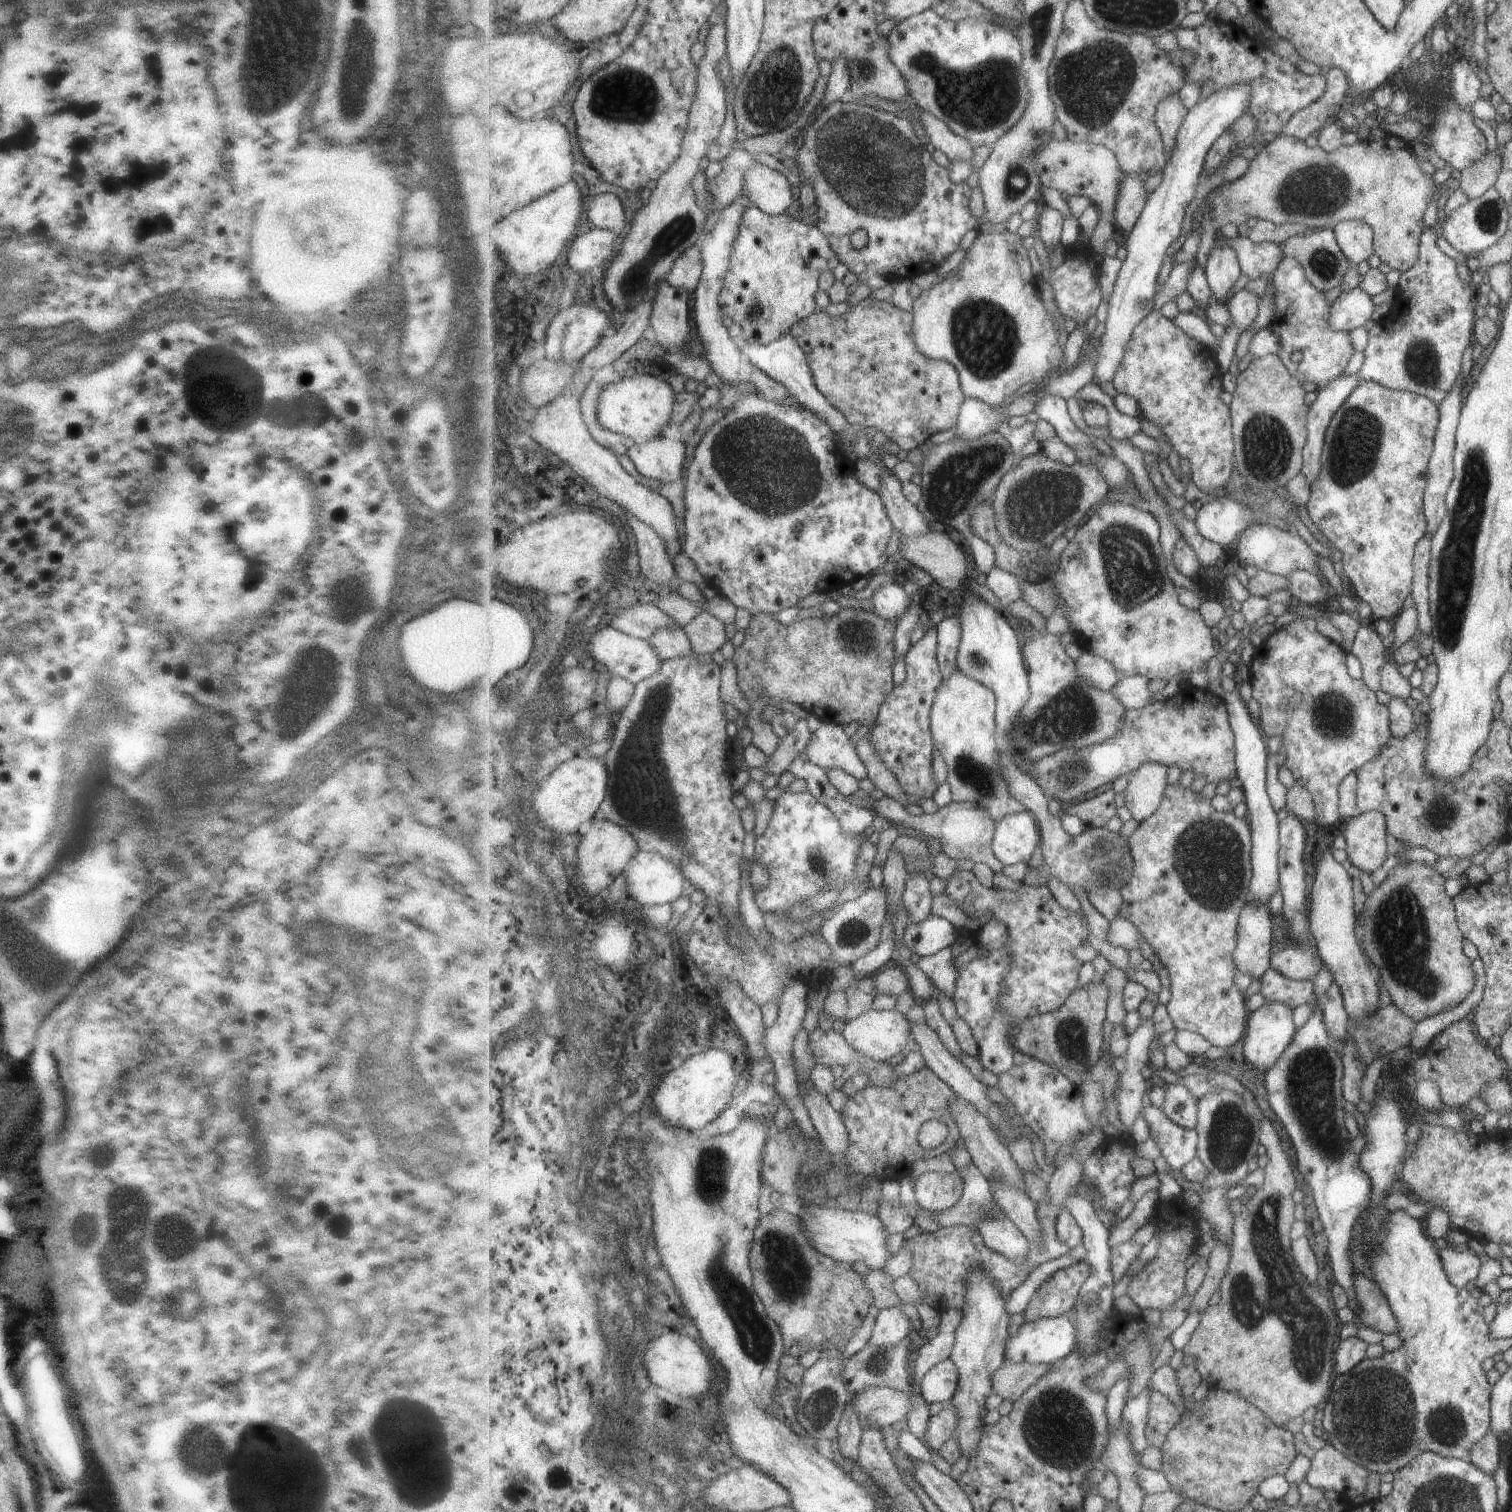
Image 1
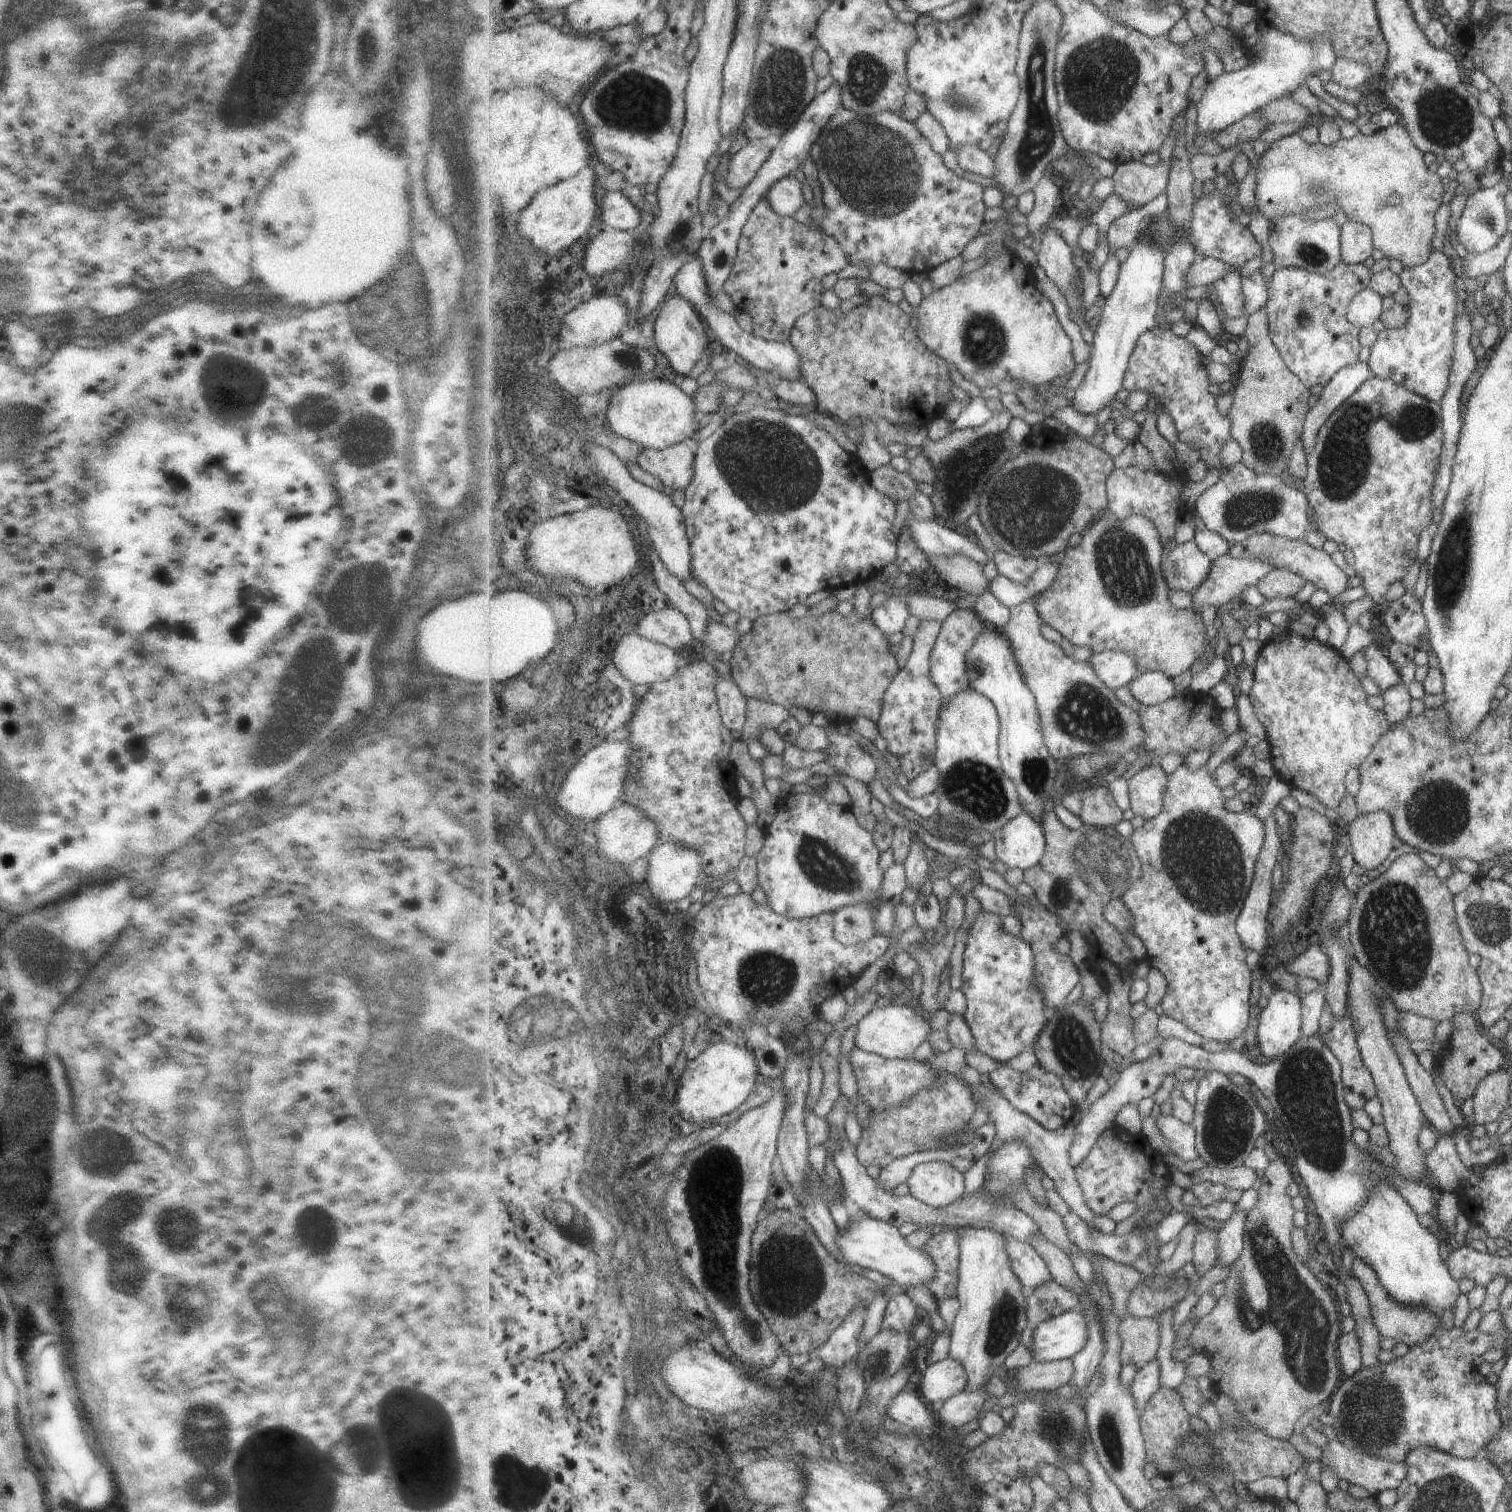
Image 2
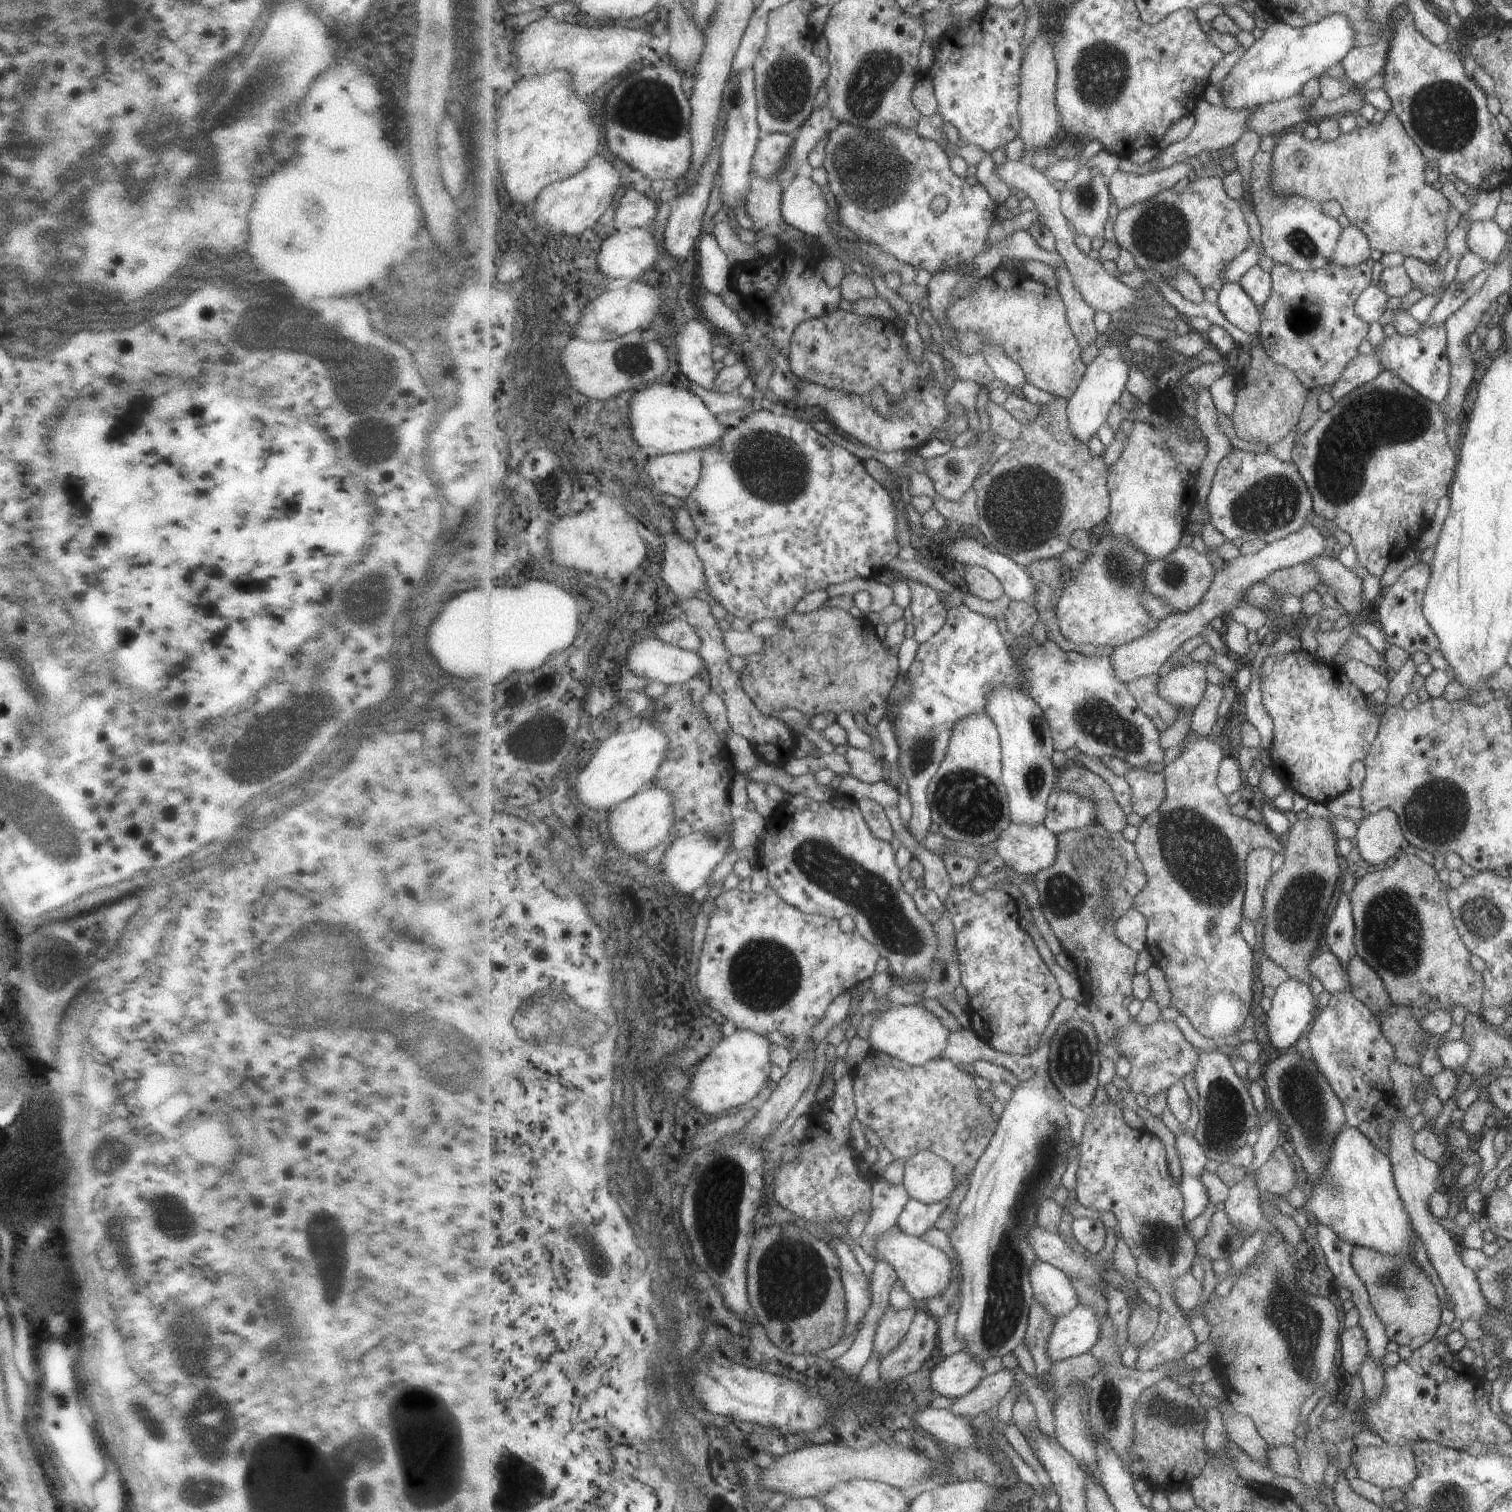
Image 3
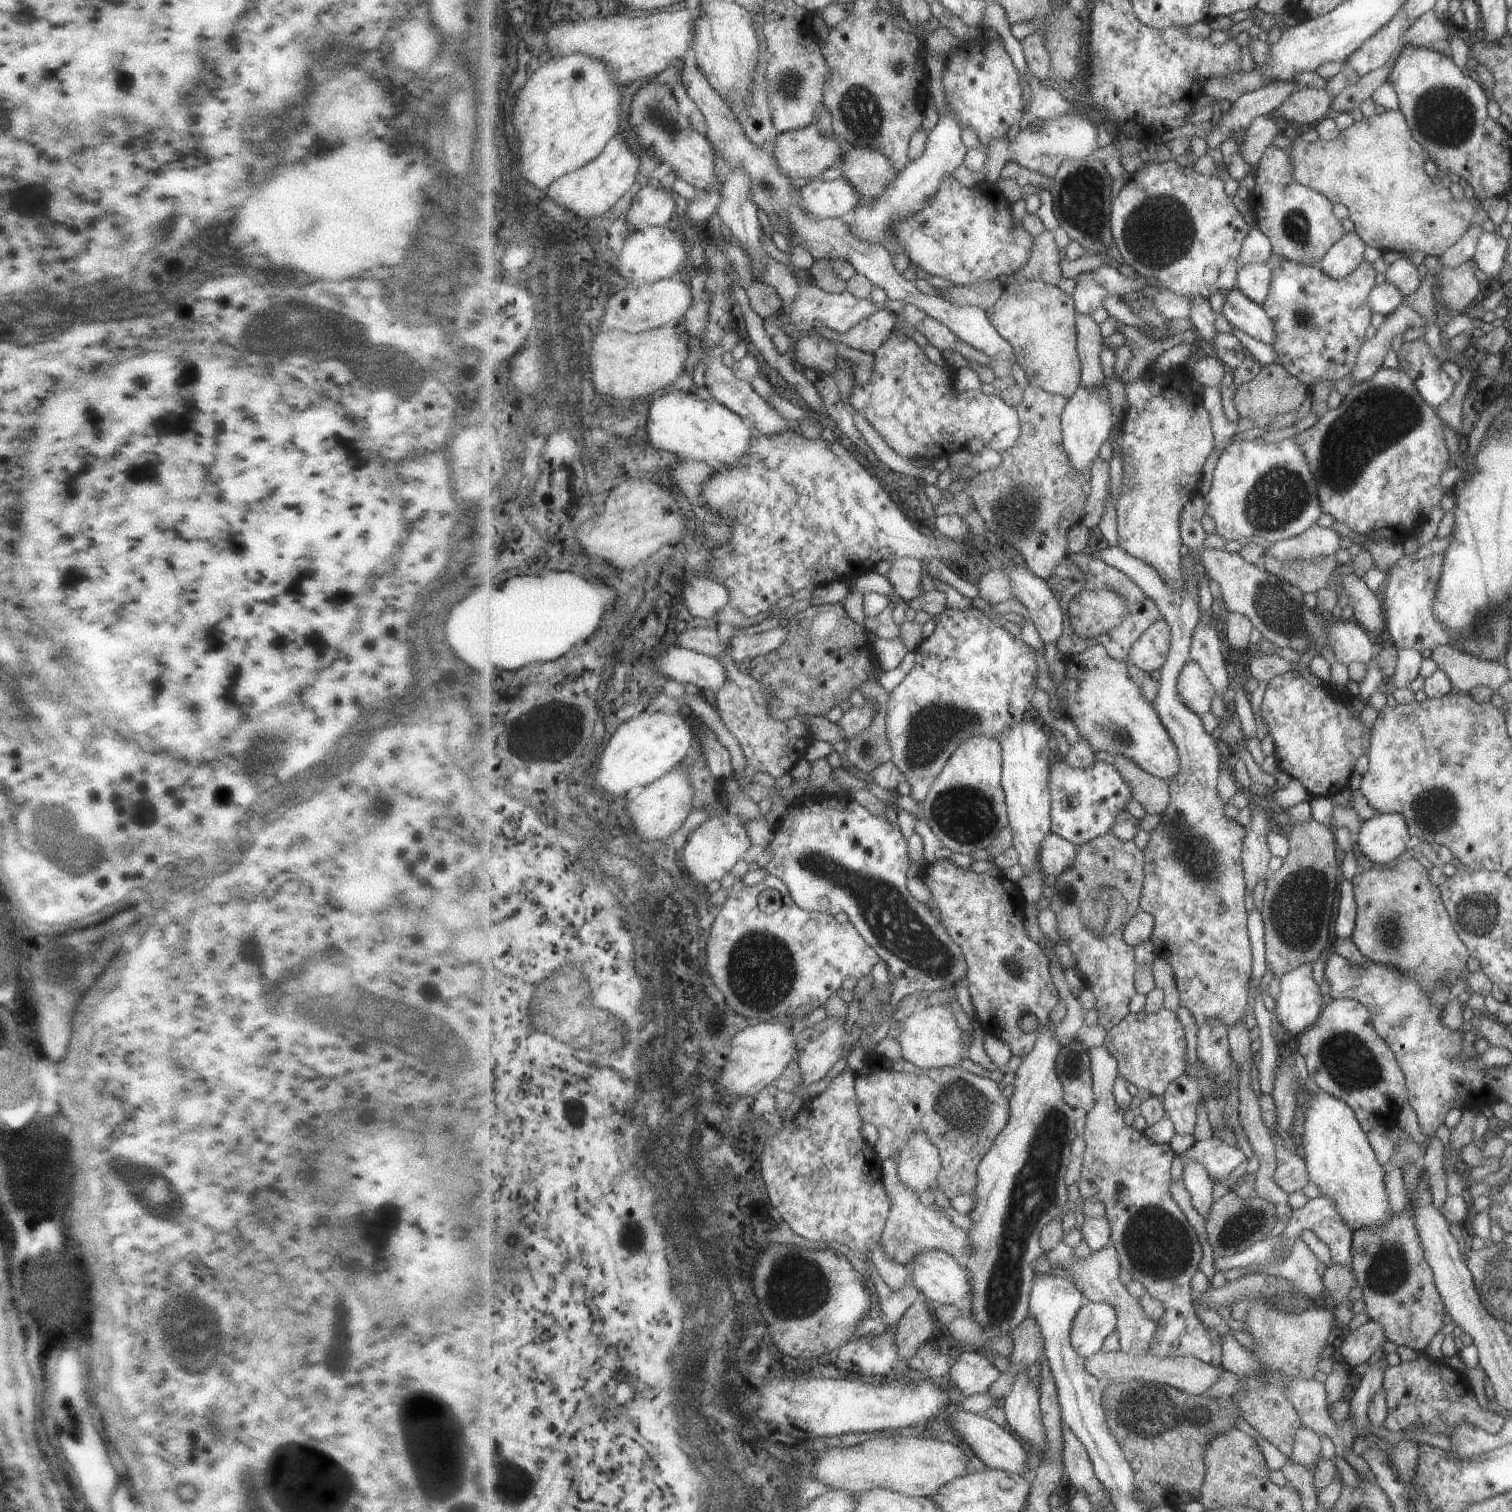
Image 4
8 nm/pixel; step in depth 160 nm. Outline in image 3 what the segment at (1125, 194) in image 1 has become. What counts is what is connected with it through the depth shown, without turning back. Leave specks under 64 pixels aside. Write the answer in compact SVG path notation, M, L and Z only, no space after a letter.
M1200 101L1193 113L1197 122L1192 130L1189 131L1189 136L1183 138L1181 141L1175 141L1166 150L1160 150L1156 171L1170 168L1173 164L1184 163L1187 158L1198 156L1201 152L1215 155L1216 151L1235 145L1239 141L1239 138L1248 130L1247 120L1259 108L1261 108L1261 105L1255 106L1255 108L1241 108L1239 110L1239 108L1211 106L1209 102Z

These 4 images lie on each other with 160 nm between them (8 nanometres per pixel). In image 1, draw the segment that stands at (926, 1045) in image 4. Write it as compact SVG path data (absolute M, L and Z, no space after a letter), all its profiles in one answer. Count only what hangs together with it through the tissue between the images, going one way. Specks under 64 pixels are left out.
M895 1008L890 1010L868 1010L844 1025L842 1035L857 1052L876 1062L898 1055L911 1038L907 1017Z

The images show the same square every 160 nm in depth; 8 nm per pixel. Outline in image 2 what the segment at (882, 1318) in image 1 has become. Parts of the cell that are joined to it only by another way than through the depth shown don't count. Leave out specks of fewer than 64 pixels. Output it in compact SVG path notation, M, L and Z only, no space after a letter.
M903 1292L888 1302L883 1320L882 1330L911 1333L917 1323L917 1305Z

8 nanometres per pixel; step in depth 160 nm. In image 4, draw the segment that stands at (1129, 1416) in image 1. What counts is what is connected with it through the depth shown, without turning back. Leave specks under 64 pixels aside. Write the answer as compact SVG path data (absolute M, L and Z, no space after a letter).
M1104 1044L1101 1047L1090 1049L1089 1054L1092 1062L1096 1103L1090 1111L1084 1114L1086 1123L1083 1136L1086 1149L1083 1153L1083 1165L1078 1180L1082 1201L1104 1203L1112 1225L1111 1242L1118 1250L1122 1268L1134 1276L1135 1282L1142 1282L1148 1293L1165 1305L1166 1311L1158 1320L1158 1327L1151 1339L1149 1353L1160 1357L1195 1357L1205 1363L1222 1366L1223 1341L1201 1322L1200 1316L1195 1313L1195 1306L1193 1306L1195 1294L1191 1290L1191 1278L1199 1270L1203 1250L1196 1230L1188 1222L1181 1205L1177 1204L1170 1191L1172 1180L1169 1172L1171 1172L1171 1164L1173 1164L1176 1152L1169 1143L1153 1142L1148 1136L1145 1136L1145 1133L1135 1130L1131 1125L1127 1126L1126 1110L1121 1109L1117 1104L1114 1093L1114 1084L1120 1075L1118 1060Z

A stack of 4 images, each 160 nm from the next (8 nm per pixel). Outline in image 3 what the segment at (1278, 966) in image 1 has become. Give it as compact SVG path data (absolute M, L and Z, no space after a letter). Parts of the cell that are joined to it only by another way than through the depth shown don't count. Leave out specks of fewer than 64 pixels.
M1330 950L1315 956L1309 964L1309 970L1313 972L1313 977L1317 976L1323 982L1323 987L1331 995L1337 994L1337 992L1345 992L1345 990L1352 990L1353 986L1351 986L1347 969L1343 962Z

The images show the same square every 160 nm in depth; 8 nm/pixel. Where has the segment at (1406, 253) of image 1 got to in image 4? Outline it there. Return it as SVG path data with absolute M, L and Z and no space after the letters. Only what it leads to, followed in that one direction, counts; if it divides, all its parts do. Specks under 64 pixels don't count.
M1385 110L1383 114L1363 117L1331 141L1319 138L1316 142L1307 143L1297 137L1287 152L1294 163L1295 180L1302 186L1321 192L1335 204L1347 206L1349 220L1353 222L1359 237L1366 245L1382 253L1414 250L1437 257L1459 240L1467 228L1471 225L1479 226L1488 218L1486 208L1474 197L1455 199L1448 188L1435 186L1431 178L1425 176L1423 162L1427 157L1423 156L1423 148L1413 140L1411 127L1399 110Z

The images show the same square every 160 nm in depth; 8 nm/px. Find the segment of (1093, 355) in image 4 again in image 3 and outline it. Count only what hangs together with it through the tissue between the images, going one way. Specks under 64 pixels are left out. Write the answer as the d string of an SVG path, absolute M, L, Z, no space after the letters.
M1067 265L1057 268L1056 272L1059 278L1059 292L1067 308L1069 326L1077 336L1081 350L1084 350L1089 345L1095 344L1095 339L1100 335L1093 323L1097 311L1085 302L1081 292L1075 288Z

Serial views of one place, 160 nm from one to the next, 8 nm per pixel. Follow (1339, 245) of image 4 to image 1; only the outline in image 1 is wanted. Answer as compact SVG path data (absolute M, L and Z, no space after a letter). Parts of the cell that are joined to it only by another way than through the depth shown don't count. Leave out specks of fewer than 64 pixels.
M1357 219L1341 221L1333 229L1342 251L1353 266L1374 253L1374 230L1367 222Z

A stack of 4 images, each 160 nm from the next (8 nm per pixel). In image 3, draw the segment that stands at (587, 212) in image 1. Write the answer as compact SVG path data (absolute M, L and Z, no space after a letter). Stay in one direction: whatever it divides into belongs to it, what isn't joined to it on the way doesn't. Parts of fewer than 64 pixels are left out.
M629 190L621 198L614 213L615 229L627 232L635 227L647 227L656 219L660 206L638 190Z

